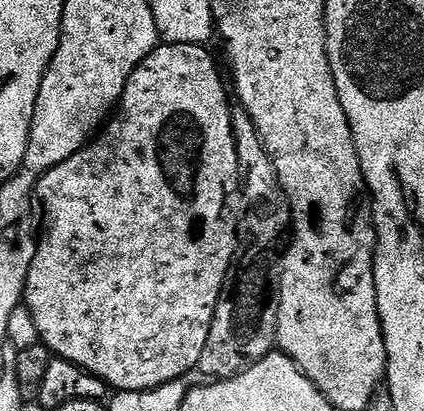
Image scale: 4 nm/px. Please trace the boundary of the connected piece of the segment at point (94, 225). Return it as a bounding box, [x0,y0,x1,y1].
[26,43,244,392]

